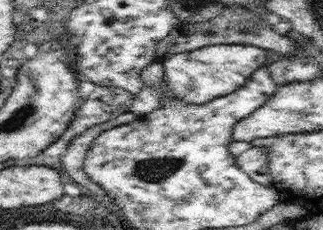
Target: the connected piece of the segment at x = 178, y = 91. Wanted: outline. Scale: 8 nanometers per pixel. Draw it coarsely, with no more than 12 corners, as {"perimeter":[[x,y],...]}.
{"perimeter":[[212,44],[170,55],[166,88],[144,86],[137,117],[168,97],[192,104],[226,96],[264,66],[268,51]]}

